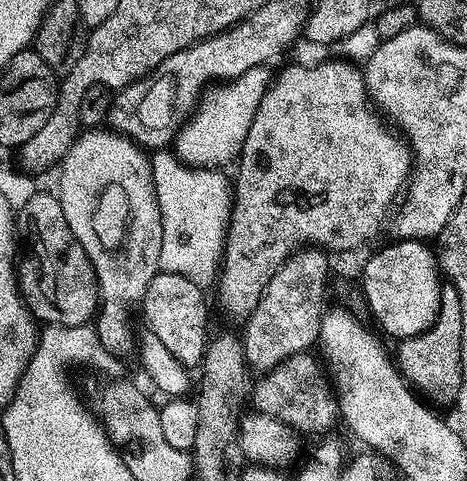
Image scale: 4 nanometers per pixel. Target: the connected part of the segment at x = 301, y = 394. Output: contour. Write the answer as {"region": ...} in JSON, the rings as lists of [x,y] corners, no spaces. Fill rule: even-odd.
{"region":[[[303,352],[282,359],[260,377],[264,378],[254,382],[250,390],[250,406],[253,411],[276,418],[289,431],[301,430],[304,434],[324,434],[335,422],[337,424],[338,409],[334,386],[315,353]]]}

